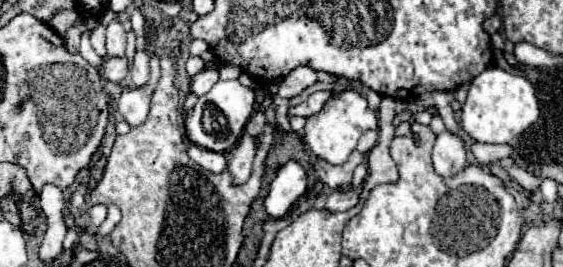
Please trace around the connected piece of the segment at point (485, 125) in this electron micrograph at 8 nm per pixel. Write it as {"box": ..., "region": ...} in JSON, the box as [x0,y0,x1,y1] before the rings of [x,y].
{"box":[462,67,540,143],"region":[[[488,67],[474,77],[462,105],[462,129],[480,143],[512,143],[540,117],[536,91],[524,77],[516,77],[500,67]]]}

